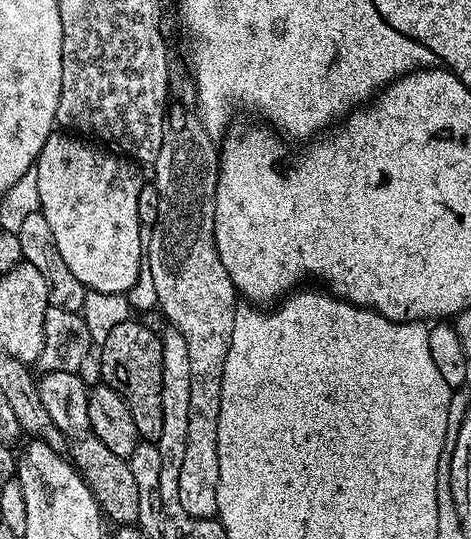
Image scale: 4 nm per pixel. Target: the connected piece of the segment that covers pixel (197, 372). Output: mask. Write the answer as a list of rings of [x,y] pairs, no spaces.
[[[171,107],[166,121],[166,133],[160,146],[160,154],[152,162],[154,177],[152,183],[159,192],[159,214],[156,222],[151,227],[151,238],[144,244],[144,260],[152,272],[152,279],[156,286],[157,307],[167,316],[169,323],[176,326],[184,334],[184,342],[188,342],[188,363],[192,370],[192,395],[188,401],[188,446],[184,446],[184,462],[180,462],[180,506],[192,518],[204,518],[205,520],[217,517],[218,507],[216,506],[216,486],[220,478],[220,466],[218,465],[218,419],[220,418],[220,386],[222,385],[222,375],[224,374],[224,358],[228,358],[228,346],[232,342],[232,322],[234,321],[234,310],[239,303],[240,297],[234,290],[232,278],[228,278],[228,270],[224,270],[224,262],[220,262],[220,254],[216,250],[214,241],[214,195],[218,185],[218,158],[220,155],[216,144],[213,144],[211,133],[206,131],[202,124],[202,117],[197,111],[186,108]]]

